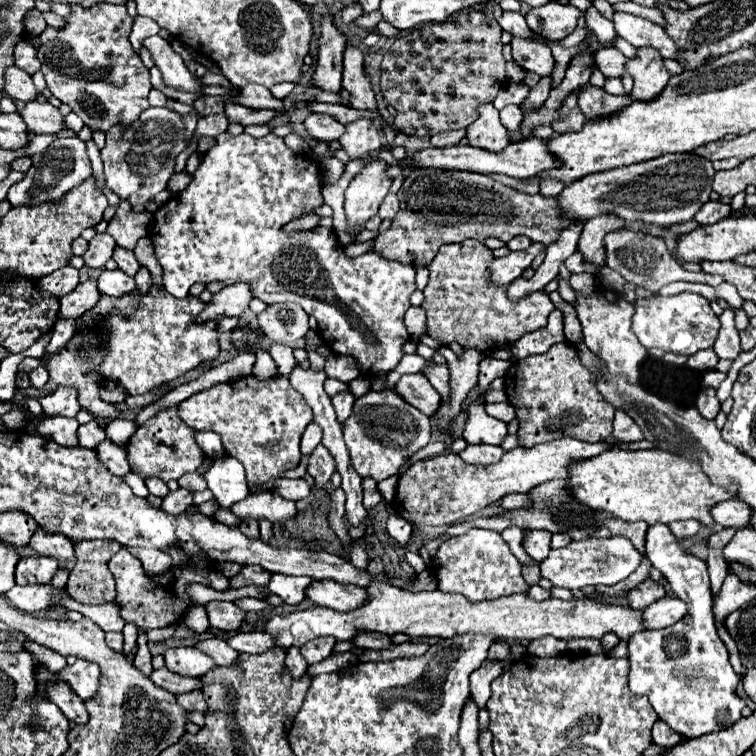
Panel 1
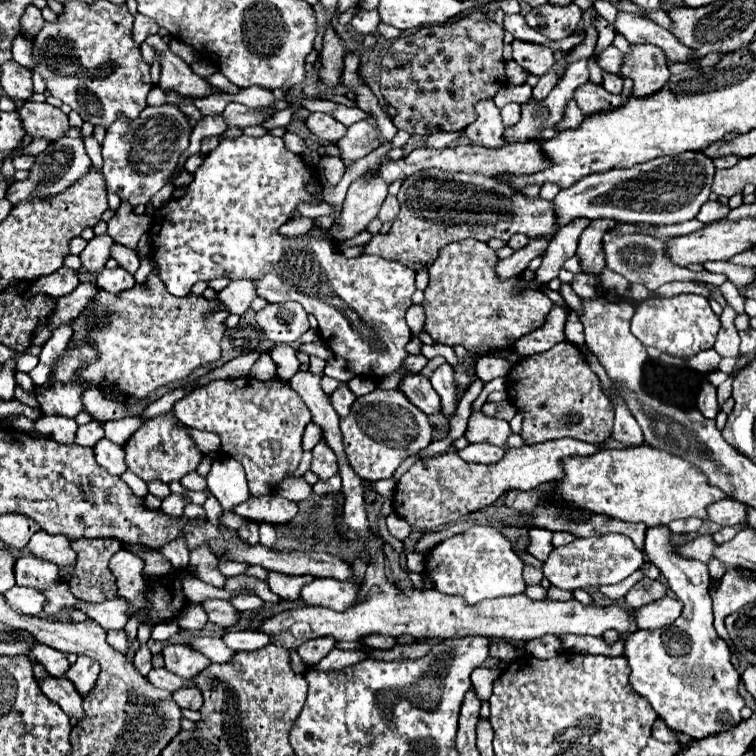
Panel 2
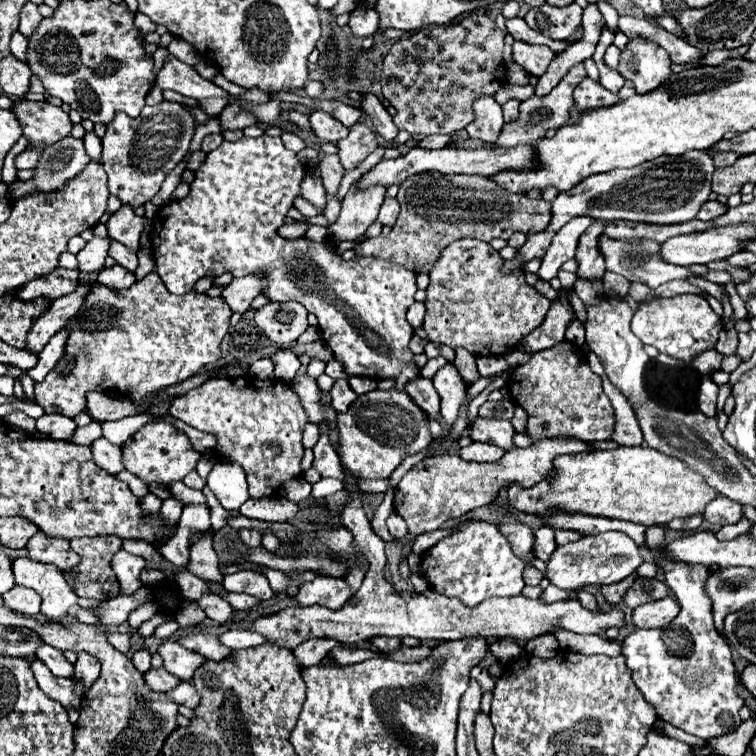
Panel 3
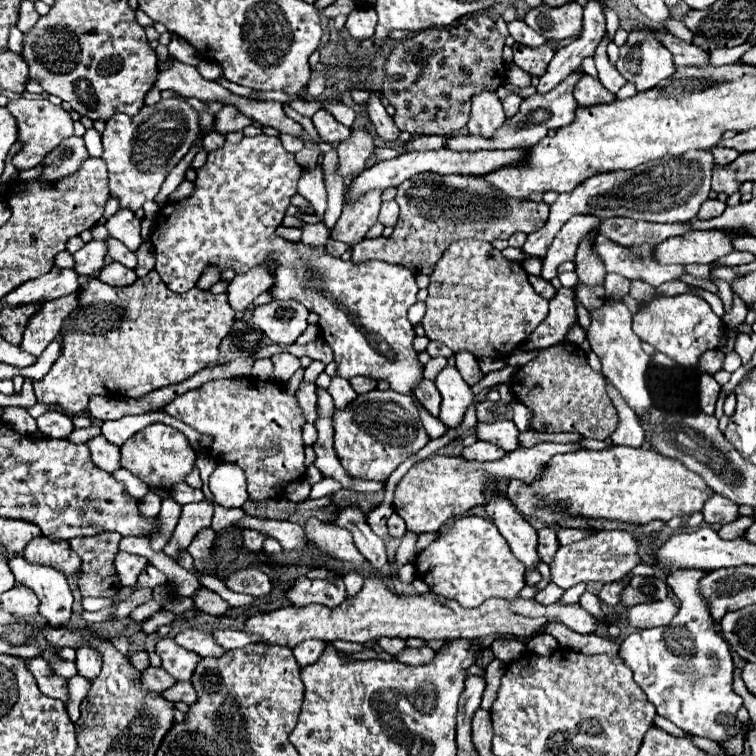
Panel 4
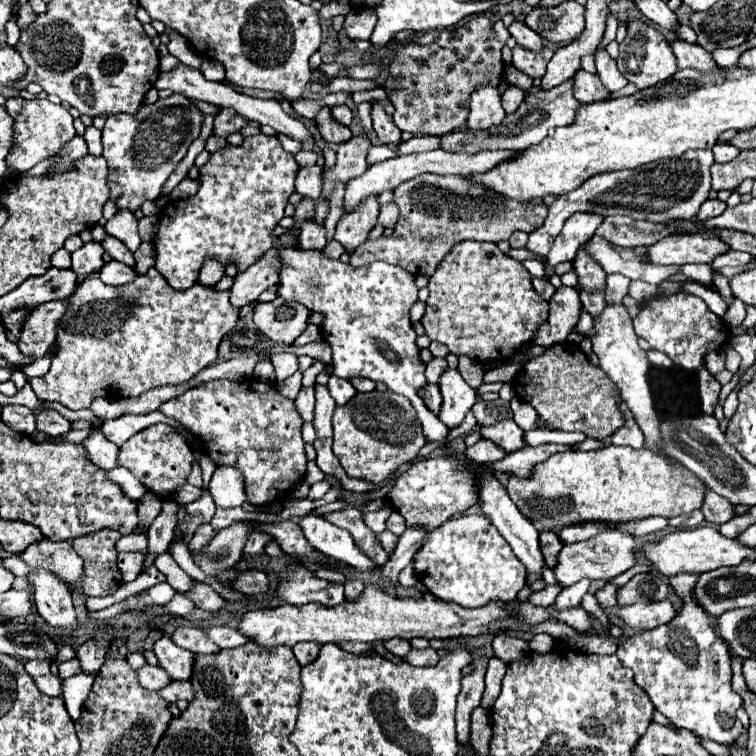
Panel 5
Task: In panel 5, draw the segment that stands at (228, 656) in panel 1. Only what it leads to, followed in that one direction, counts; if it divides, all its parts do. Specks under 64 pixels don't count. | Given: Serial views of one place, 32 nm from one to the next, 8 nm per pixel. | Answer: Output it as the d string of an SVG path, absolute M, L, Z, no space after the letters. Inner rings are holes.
M178 626L172 634L172 642L194 654L214 654L220 650L214 642L208 640L208 636L200 628L190 628L190 626Z

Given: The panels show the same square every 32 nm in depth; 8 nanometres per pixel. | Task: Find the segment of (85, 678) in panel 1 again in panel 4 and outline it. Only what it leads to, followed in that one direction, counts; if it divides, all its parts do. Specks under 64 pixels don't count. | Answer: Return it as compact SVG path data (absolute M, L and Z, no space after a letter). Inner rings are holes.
M84 646L84 648L78 648L76 650L76 664L78 664L78 674L94 680L98 674L100 674L100 666L102 666L102 660L100 660L100 652Z

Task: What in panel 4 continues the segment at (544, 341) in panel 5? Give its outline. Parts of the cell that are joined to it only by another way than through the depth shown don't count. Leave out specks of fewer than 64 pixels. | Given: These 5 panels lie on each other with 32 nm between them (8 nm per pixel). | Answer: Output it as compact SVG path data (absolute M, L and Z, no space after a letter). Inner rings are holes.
M560 288L550 300L550 312L546 320L530 334L524 348L550 348L566 340L568 330L578 322L576 292L572 288Z

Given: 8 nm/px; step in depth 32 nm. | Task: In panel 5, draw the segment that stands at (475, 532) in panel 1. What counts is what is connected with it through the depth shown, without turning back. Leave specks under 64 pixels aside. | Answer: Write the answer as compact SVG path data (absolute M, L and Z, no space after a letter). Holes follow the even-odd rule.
M462 514L430 530L426 544L412 558L412 566L430 594L464 608L480 608L488 600L516 600L520 588L526 586L524 564L484 514Z

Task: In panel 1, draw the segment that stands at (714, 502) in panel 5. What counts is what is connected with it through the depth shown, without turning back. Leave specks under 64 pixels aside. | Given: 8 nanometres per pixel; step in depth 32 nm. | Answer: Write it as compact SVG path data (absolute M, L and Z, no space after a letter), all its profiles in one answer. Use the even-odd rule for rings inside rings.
M736 498L718 502L710 508L710 514L718 526L732 526L732 528L746 528L750 522L752 508Z

